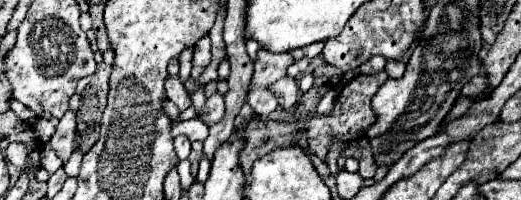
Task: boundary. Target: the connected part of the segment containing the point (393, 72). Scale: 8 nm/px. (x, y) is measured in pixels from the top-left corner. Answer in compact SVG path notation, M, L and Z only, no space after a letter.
M388 60L386 62L386 72L390 78L400 78L406 70L406 62L404 60Z

